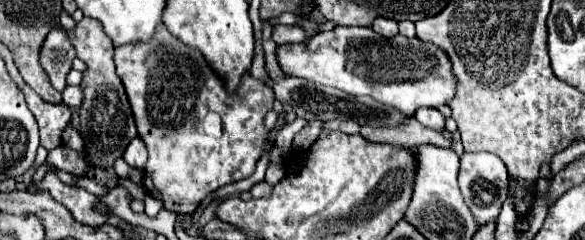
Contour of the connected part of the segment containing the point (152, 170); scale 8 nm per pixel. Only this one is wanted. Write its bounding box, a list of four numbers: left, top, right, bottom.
[114,23,274,213]

